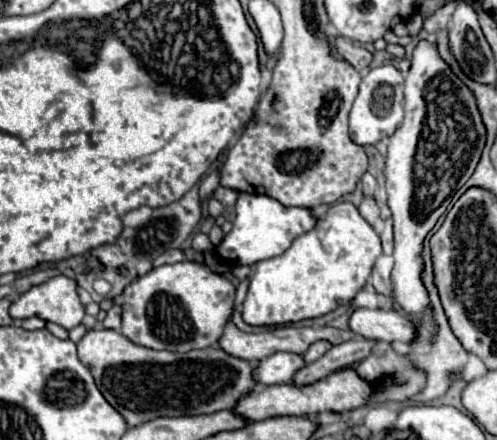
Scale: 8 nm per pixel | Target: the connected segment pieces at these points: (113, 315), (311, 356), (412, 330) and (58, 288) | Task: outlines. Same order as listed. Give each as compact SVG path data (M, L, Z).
M114 305L114 307L108 311L108 315L106 315L106 319L102 321L102 325L104 325L106 329L120 331L120 307L118 307L118 305Z
M318 341L318 343L314 343L306 353L304 353L304 359L306 359L306 363L314 363L314 361L318 361L326 351L330 351L332 349L332 345L328 343L328 341Z
M356 309L350 317L350 329L362 337L386 343L412 343L416 337L416 325L412 321L402 317L398 311L382 309Z
M64 275L52 277L22 293L20 299L10 305L10 317L40 317L70 331L84 319L84 305L78 297L78 283Z

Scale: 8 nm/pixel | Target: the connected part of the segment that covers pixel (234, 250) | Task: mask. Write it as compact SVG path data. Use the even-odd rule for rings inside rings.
M240 193L236 207L238 221L234 221L232 231L224 235L222 243L216 247L220 259L232 265L252 265L276 255L282 255L296 237L308 233L316 225L316 217L306 207L284 207L268 195Z

